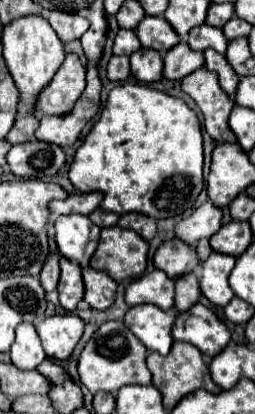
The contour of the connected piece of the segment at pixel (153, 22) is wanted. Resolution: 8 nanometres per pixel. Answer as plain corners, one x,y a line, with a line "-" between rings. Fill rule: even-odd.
145,16
135,32
143,48
153,48
161,54
167,54
175,44
181,42
179,34
167,24
163,16

